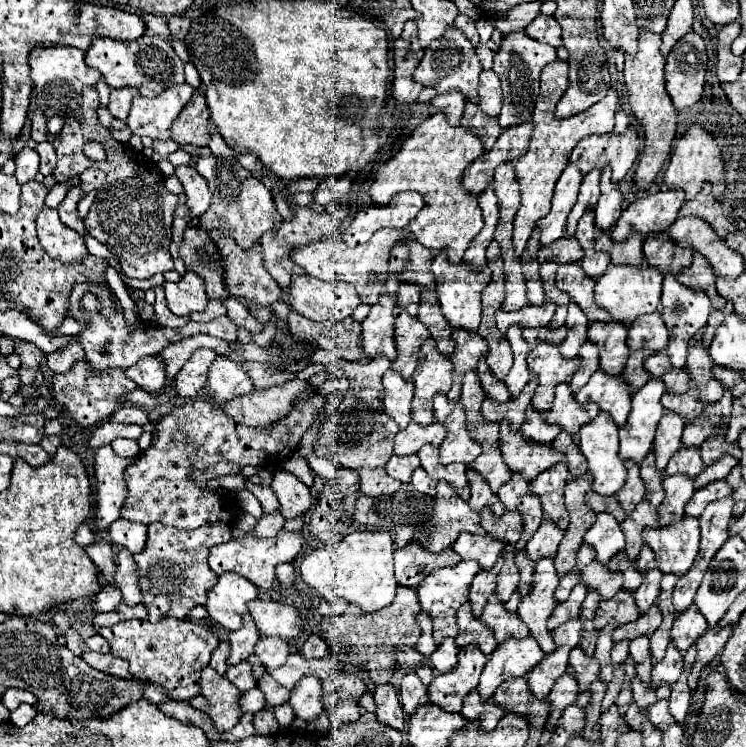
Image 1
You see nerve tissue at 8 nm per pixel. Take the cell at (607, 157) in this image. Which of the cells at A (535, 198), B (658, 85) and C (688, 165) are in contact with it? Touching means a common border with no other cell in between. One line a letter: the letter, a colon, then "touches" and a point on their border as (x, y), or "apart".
A: touches (583, 139)
B: touches (641, 146)
C: apart

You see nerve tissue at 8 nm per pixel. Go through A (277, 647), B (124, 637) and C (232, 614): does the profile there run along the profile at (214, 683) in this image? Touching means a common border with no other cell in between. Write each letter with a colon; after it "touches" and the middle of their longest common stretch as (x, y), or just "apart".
A: apart
B: touches (200, 678)
C: apart

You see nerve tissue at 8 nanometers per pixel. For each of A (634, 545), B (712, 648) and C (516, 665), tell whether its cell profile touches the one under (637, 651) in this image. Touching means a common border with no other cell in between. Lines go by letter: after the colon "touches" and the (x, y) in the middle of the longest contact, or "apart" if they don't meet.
A: apart
B: apart
C: apart

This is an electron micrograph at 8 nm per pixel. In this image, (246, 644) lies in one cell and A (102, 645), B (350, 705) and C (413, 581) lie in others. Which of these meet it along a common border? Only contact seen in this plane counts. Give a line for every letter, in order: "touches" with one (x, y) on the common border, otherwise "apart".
A: apart
B: apart
C: apart

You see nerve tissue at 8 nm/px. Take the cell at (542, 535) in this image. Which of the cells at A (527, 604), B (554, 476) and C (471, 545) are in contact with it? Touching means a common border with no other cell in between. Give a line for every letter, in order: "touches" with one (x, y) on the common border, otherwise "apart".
A: touches (544, 557)
B: touches (554, 524)
C: apart

